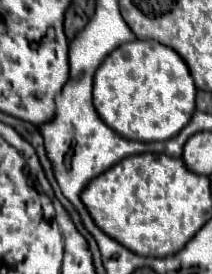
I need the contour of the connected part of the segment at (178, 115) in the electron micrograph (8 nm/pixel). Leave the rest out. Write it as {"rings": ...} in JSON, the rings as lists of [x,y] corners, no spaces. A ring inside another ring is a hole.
{"rings":[[[136,39],[114,49],[94,75],[94,107],[100,119],[118,135],[134,141],[166,141],[188,125],[196,109],[196,85],[176,51]]]}

